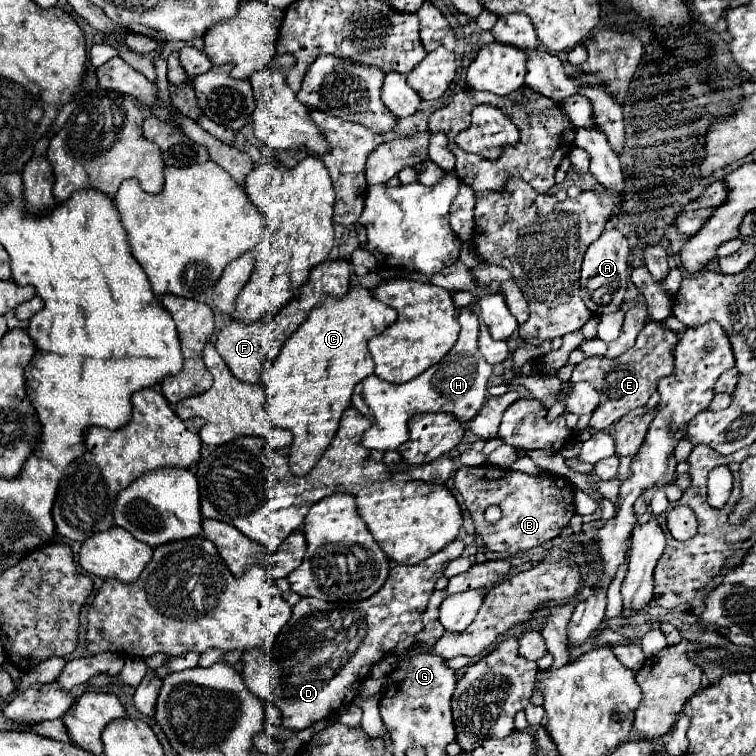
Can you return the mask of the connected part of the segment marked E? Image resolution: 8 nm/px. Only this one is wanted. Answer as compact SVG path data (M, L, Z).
M648 322L642 332L638 334L638 340L634 344L634 348L630 348L626 354L608 360L608 358L586 358L582 360L574 372L570 382L590 382L598 394L600 394L600 404L592 414L590 420L590 428L594 430L606 430L608 426L612 426L620 416L628 414L634 408L646 406L648 398L656 392L656 384L662 376L670 374L674 368L674 356L672 350L676 346L676 332L668 330L662 326L662 322Z

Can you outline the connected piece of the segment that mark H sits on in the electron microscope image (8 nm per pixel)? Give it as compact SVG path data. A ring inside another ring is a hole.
M462 308L458 314L458 322L462 330L454 348L438 364L428 368L418 378L410 380L408 384L392 384L380 380L378 376L368 376L360 384L356 384L352 394L352 406L372 422L372 428L362 438L364 448L380 452L398 450L398 446L408 440L408 420L414 414L448 412L454 414L454 418L464 424L472 420L476 412L480 412L486 400L488 380L492 376L492 364L488 364L478 350L478 334L480 334L478 316L472 310Z

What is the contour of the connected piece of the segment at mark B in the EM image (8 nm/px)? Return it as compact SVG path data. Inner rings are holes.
M490 466L480 468L460 468L454 476L454 486L462 494L476 532L482 536L484 544L492 552L516 554L530 550L558 538L562 530L570 524L574 510L574 484L556 474L524 474L514 470L500 470ZM496 504L502 510L502 518L494 524L484 520L484 510Z

